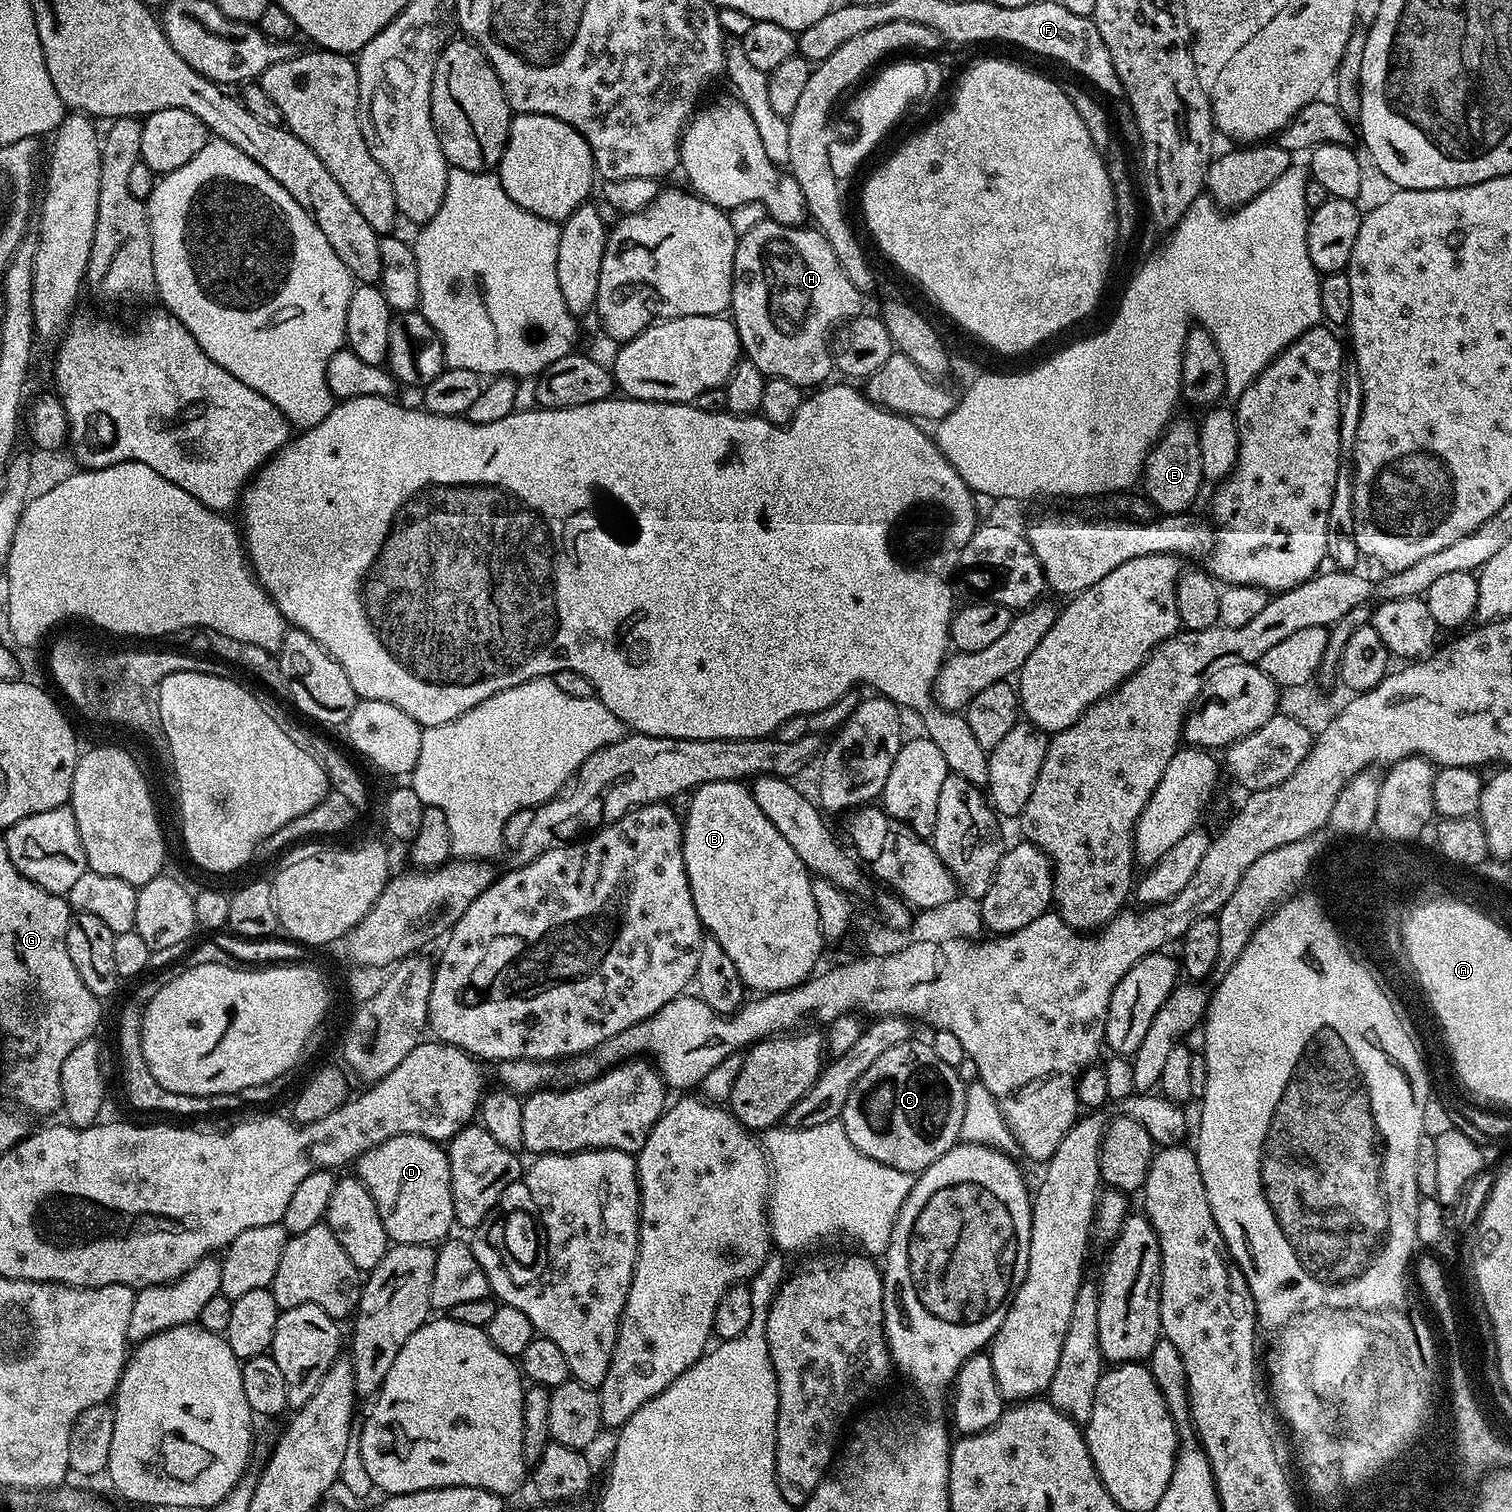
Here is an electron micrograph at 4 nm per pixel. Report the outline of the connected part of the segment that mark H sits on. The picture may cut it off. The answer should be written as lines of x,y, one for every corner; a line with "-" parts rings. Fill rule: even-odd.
765,218
758,222
753,229
746,231
736,241
730,319
736,325
736,329
740,335
740,346
743,355
747,359
752,360
754,366
758,366
758,370
763,372
765,377
771,378
777,376
778,378
786,378
790,382
794,382
802,390
812,390
817,386
823,385
829,379
827,376
831,372
834,372
834,356
833,353
828,353
828,335
831,334
832,327
835,324
842,323
841,325
843,325
845,322
851,321
853,318
861,315
865,311
864,300
866,300
865,293
859,292
854,286
854,282
850,282
850,278
846,278
846,270
842,270
838,258
834,258
834,250
830,246
830,242
826,242
824,235
815,227
780,224
777,220

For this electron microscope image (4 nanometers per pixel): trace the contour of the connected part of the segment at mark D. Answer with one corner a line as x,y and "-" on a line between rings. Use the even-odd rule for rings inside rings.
414,1134
392,1136
361,1154
355,1161
354,1172
370,1192
370,1198
374,1198
374,1206
378,1206
378,1218
382,1218
382,1226
392,1244
436,1246
449,1239
451,1232
448,1231
454,1228
456,1218
450,1186
450,1161
447,1151
437,1141

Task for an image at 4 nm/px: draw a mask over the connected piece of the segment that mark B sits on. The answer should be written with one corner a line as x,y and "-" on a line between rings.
738,780
710,782
695,789
690,799
688,817
685,815
682,820
682,854
694,910
698,910
701,925
707,935
730,954
734,966
738,966
745,989
752,991
753,988
753,993
767,994
797,988
817,971
820,951
826,946
814,902
813,873
808,871
802,858
794,854
794,846
778,834
774,822
758,810
758,802
754,802
752,789
747,783

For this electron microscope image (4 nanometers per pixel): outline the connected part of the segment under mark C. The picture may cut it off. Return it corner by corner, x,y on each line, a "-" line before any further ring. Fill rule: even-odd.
913,1038
886,1050
886,1054
858,1078
850,1090
850,1098
846,1098
846,1106
840,1111
840,1119
844,1122
846,1138
850,1138
866,1158
874,1158
874,1162
882,1162
899,1172
919,1174
956,1147
965,1110
965,1081
960,1081
959,1074
930,1045

